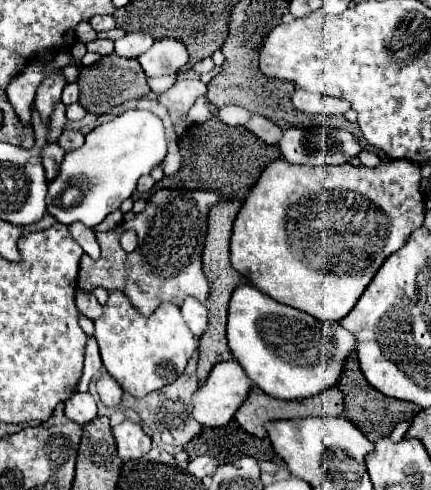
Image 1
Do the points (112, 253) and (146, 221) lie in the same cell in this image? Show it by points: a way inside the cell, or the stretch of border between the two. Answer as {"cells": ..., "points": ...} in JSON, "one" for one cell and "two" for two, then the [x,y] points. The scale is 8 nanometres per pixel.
{"cells":"one","points":[[118,231],[136,224]]}

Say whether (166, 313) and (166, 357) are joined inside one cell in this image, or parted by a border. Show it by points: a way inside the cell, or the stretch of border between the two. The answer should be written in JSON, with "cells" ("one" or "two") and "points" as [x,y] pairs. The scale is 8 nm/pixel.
{"cells":"one","points":[[166,335]]}

